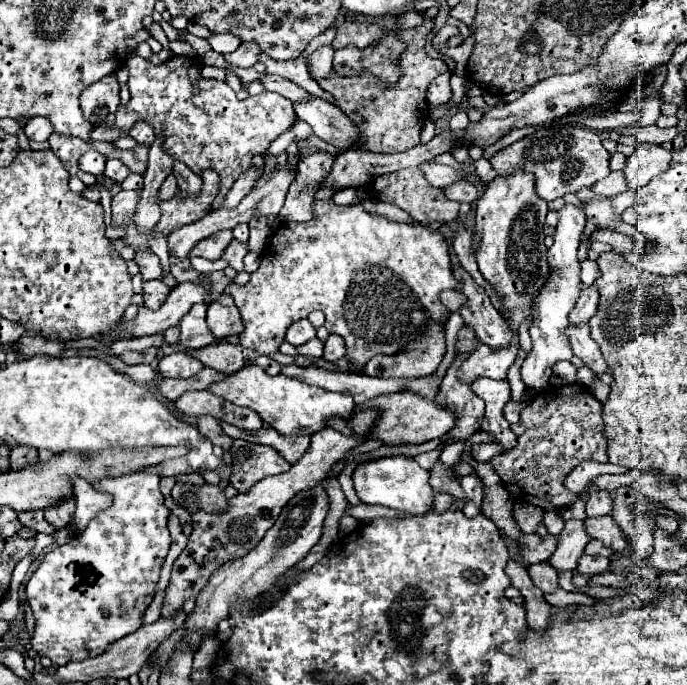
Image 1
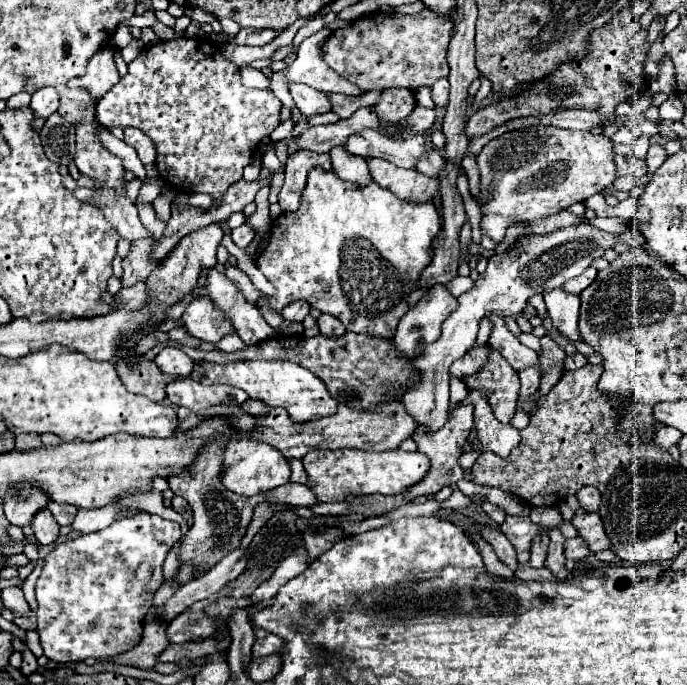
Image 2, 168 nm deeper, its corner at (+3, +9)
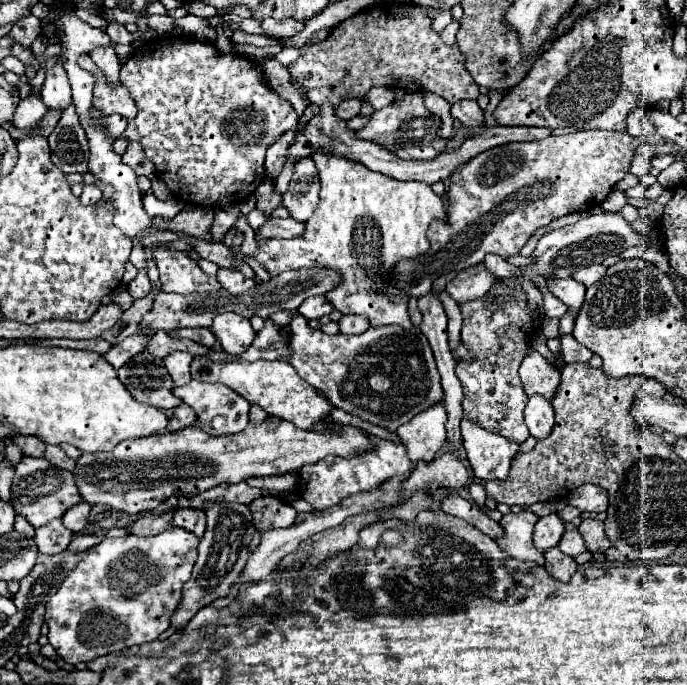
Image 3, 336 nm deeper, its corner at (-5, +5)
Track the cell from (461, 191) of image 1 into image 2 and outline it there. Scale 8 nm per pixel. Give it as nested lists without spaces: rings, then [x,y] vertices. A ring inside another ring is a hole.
[[[432,148],[432,152],[424,154],[424,160],[420,160],[420,164],[416,164],[416,170],[420,170],[422,174],[428,174],[432,178],[438,178],[438,172],[444,166],[444,158],[440,156],[440,152],[436,148]]]

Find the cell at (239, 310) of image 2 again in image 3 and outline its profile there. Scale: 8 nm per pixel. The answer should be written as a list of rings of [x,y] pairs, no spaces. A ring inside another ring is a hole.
[[[220,268],[218,270],[218,282],[224,290],[228,290],[232,296],[240,296],[244,294],[246,290],[252,290],[256,286],[256,280],[252,278],[244,278],[238,270],[232,270],[232,268]]]

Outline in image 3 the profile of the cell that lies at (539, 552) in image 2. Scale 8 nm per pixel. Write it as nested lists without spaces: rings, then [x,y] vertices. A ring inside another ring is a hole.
[[[548,514],[536,522],[534,528],[534,546],[540,552],[546,552],[548,548],[556,546],[560,542],[560,536],[564,534],[564,524],[556,514]]]

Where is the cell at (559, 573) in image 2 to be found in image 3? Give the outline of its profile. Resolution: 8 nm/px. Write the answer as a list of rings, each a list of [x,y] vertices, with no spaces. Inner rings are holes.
[[[550,550],[550,552],[544,554],[544,558],[546,558],[544,568],[546,568],[546,572],[548,572],[552,578],[556,578],[556,580],[560,580],[560,582],[570,582],[572,576],[576,574],[578,564],[574,562],[574,558],[566,556],[564,552],[560,552],[560,550]]]

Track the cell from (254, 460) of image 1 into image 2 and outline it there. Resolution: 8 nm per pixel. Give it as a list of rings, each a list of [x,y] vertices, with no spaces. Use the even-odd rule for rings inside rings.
[[[232,440],[226,444],[222,460],[222,484],[242,496],[254,496],[258,492],[268,492],[290,480],[290,466],[286,458],[266,442],[256,440]]]

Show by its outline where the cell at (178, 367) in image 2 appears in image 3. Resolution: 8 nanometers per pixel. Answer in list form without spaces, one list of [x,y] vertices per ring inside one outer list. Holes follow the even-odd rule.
[[[172,352],[164,358],[168,374],[172,376],[176,386],[184,386],[192,380],[190,378],[190,362],[192,362],[192,354],[188,354],[188,352]]]

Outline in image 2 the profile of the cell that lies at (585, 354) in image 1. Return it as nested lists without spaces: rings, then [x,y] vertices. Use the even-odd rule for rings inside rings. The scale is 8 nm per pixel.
[[[554,288],[552,292],[544,292],[544,300],[552,316],[554,328],[558,328],[564,336],[572,340],[580,340],[580,332],[578,332],[580,298],[570,296],[570,292],[564,292],[564,288]]]

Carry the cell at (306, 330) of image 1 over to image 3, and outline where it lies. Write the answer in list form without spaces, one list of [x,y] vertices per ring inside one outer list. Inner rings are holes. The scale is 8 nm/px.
[[[314,296],[314,298],[306,298],[298,312],[306,318],[306,320],[320,320],[326,318],[332,312],[332,304],[328,304],[328,300],[324,300],[324,296]]]

